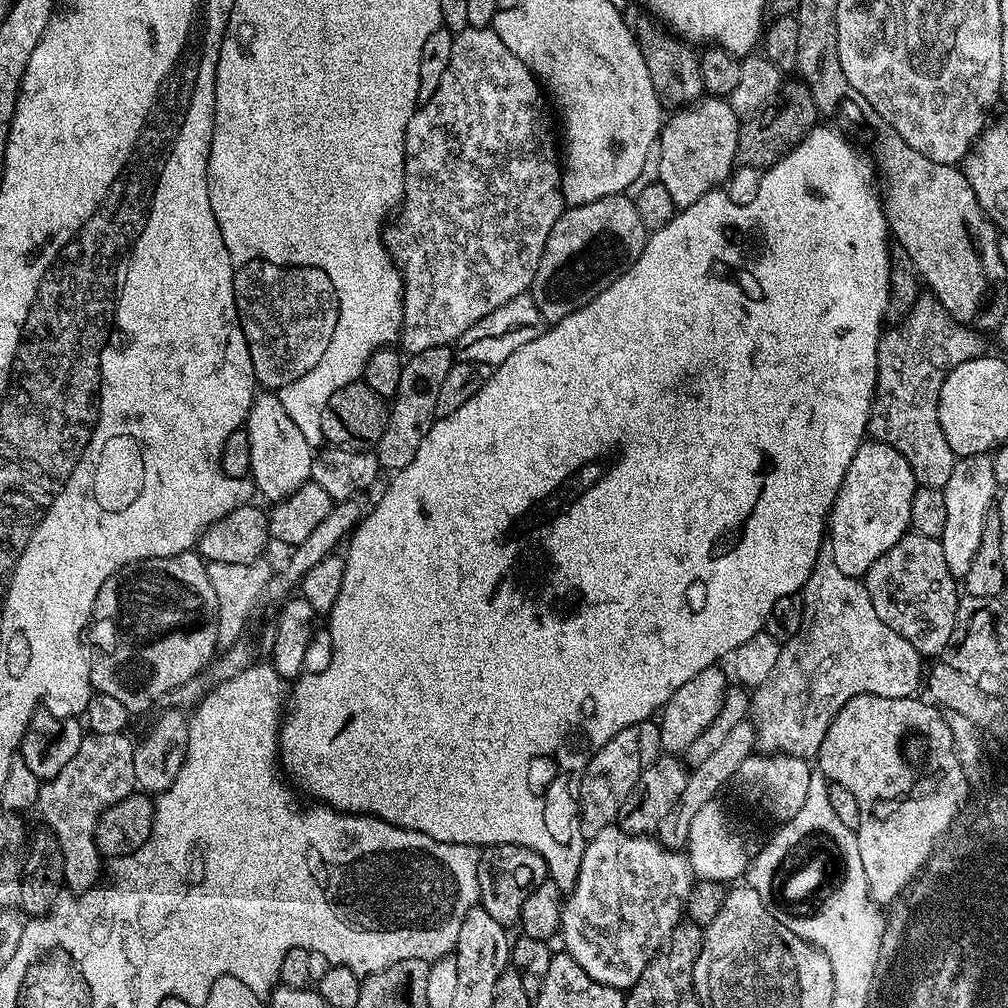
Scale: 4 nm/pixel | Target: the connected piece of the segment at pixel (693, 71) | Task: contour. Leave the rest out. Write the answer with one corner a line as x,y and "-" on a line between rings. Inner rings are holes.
650,16
640,19
634,24
636,41
642,58
645,59
646,70
650,71
650,82
658,95
661,107
666,110
678,110
683,106
695,103
703,97
700,58
697,51
685,40
665,28
658,20

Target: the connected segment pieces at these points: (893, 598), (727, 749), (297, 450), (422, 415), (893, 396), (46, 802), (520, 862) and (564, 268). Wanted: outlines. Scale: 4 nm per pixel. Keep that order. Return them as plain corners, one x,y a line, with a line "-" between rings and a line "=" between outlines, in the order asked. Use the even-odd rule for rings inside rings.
909,531
901,540
894,542
894,546
890,546
890,550
886,550
886,554
882,554
878,562
874,562
874,566
870,566
862,579
870,594
870,602
874,602
874,610
878,610
878,618
882,618
886,626
902,634
902,638
906,638
906,642
910,642
910,646
914,646
914,650
920,653
921,657
936,658
940,656
940,651
943,653
947,649
950,634
954,630
954,618
961,593
958,591
957,577
952,576
950,566
946,566
946,557
942,554
939,540
=
751,719
743,720
738,722
738,726
733,726
728,737
703,762
695,765
689,771
686,790
682,790
682,798
678,798
678,802
674,802
674,810
670,810
670,814
666,814
666,818
662,818
662,826
658,826
658,830
654,834
655,839
666,848
683,849
688,843
690,822
694,822
698,810
702,810
702,806
713,803
719,797
716,795
727,784
729,787
735,781
738,766
742,766
742,762
746,762
746,758
753,755
755,748
756,729
=
261,391
253,400
248,411
246,431
250,438
250,479
261,497
264,495
268,502
279,502
309,483
314,449
306,438
302,438
298,426
294,426
290,414
286,414
275,391
=
436,342
433,348
424,348
421,352
415,352
411,353
412,357
404,360
398,390
390,400
388,425
374,449
376,457
380,459
381,469
384,470
388,468
399,470
414,462
414,454
418,454
418,446
422,446
422,438
426,438
430,426
438,419
436,415
438,390
454,362
453,349
443,342
=
931,294
921,295
908,315
897,324
900,324
897,328
889,327
880,337
876,359
876,398
872,401
872,412
868,416
867,435
879,444
898,450
898,454
910,462
910,470
919,487
944,489
946,482
950,482
950,474
954,474
958,458
950,450
946,434
942,434
942,426
938,422
938,398
942,394
942,382
946,382
954,366
962,366
962,362
985,355
989,351
984,341
987,339
975,328
956,323
956,319
=
88,734
78,754
58,770
52,780
40,785
36,808
46,828
53,832
65,859
64,882
72,894
89,892
100,880
102,857
96,845
96,827
100,815
120,799
131,795
136,788
134,778
134,740
128,734
=
489,844
481,851
478,862
479,907
484,908
494,922
505,926
519,925
526,898
547,879
548,867
542,854
517,844
=
627,194
598,198
598,202
590,202
577,208
565,207
558,222
554,222
554,230
550,230
550,238
546,238
546,246
542,250
542,258
538,262
538,270
530,289
534,306
538,306
544,321
555,322
566,318
566,314
574,314
582,306
586,306
586,302
598,298
598,294
606,290
606,286
613,284
623,272
634,266
649,235
642,226
642,218
638,218
635,199

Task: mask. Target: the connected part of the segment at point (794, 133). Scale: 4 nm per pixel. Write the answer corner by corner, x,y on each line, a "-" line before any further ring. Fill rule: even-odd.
802,82
795,83
781,83
780,91
776,93
772,103
741,123
736,151
737,165
745,164
748,168
767,170
778,163
795,144
802,142
811,128
817,127
818,113
810,90

